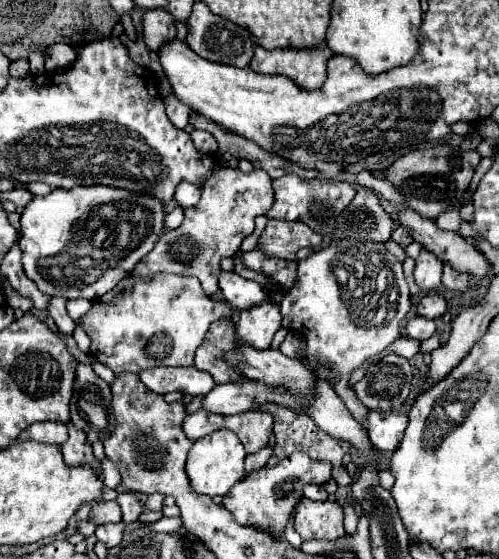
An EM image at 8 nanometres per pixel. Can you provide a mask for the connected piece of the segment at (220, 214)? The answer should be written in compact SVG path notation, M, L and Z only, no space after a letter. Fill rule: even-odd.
M223 167L207 187L203 187L199 205L185 209L185 219L177 229L165 229L155 243L153 251L145 255L133 269L133 277L147 277L159 271L191 275L201 281L201 287L207 295L219 291L219 273L221 259L233 257L241 241L255 231L255 217L265 215L273 205L273 187L271 177L255 169L253 173L241 173L239 169Z

